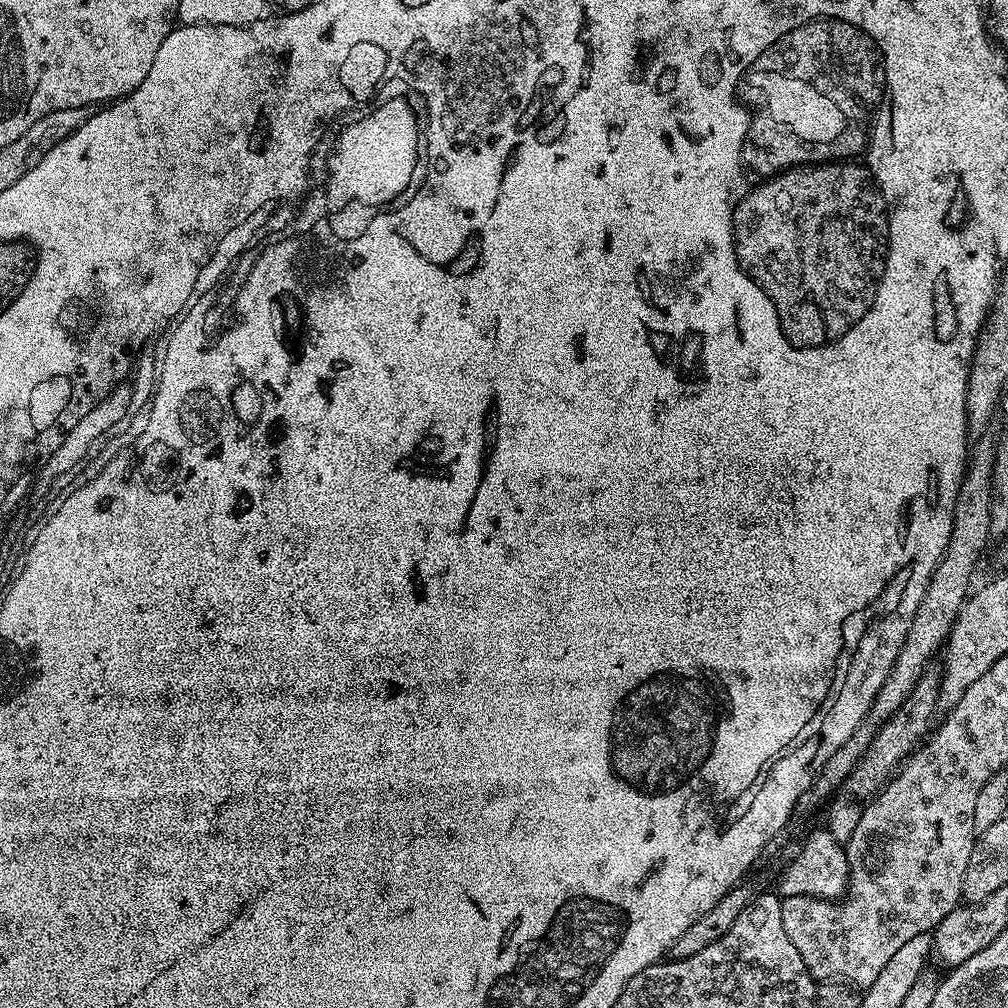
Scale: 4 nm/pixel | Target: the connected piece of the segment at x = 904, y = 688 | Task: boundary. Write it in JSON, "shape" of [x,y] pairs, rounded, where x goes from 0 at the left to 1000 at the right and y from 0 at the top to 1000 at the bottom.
{"shape":[[[975,435],[967,438],[962,448],[962,459],[956,469],[956,477],[952,480],[946,502],[946,522],[942,526],[942,538],[923,573],[923,581],[915,597],[911,597],[911,605],[907,605],[907,613],[903,617],[899,637],[895,645],[891,647],[891,653],[887,653],[887,661],[879,677],[875,677],[875,685],[871,685],[867,692],[860,716],[854,718],[853,723],[822,754],[817,755],[817,759],[813,761],[813,767],[810,769],[809,776],[792,792],[788,807],[791,814],[800,813],[820,790],[828,791],[830,789],[828,786],[840,779],[841,770],[856,752],[861,737],[865,735],[866,720],[872,720],[883,713],[887,704],[891,704],[891,700],[895,700],[895,696],[903,692],[909,678],[915,674],[918,667],[922,666],[924,659],[921,658],[924,657],[925,650],[928,647],[930,650],[940,638],[940,630],[944,628],[944,618],[954,605],[956,596],[960,594],[962,584],[965,582],[964,570],[967,569],[968,563],[972,560],[972,551],[975,550],[976,543],[982,539],[984,463],[987,453],[988,441],[983,436]]]}

